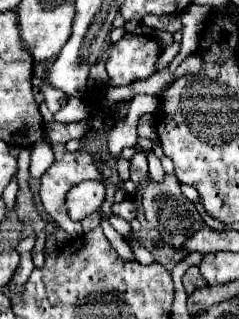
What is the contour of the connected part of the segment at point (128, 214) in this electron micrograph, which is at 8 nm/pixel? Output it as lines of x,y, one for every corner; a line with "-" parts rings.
126,198
124,202
120,202
120,204
112,204
112,212
116,214
116,216
120,216
120,218
124,218
124,220
134,220
136,218
136,204
134,204
134,200
132,198

